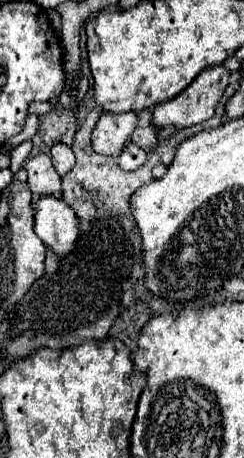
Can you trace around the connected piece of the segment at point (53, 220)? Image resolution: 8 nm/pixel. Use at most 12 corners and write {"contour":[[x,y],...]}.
{"contour":[[40,197],[34,233],[58,259],[80,235],[76,213]]}

